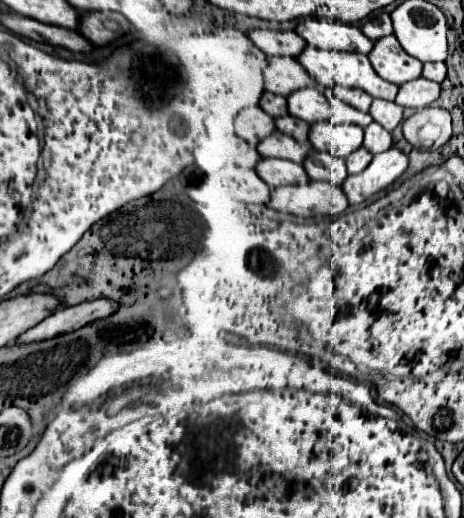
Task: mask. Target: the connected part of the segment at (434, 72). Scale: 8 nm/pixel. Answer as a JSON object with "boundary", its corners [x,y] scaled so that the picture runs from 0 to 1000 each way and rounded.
{"boundary":[[[912,122],[912,145],[929,156],[942,156],[950,160],[963,145],[963,133],[959,133],[959,122]]]}

